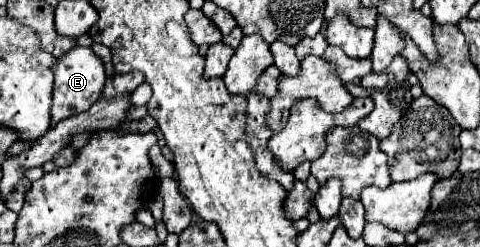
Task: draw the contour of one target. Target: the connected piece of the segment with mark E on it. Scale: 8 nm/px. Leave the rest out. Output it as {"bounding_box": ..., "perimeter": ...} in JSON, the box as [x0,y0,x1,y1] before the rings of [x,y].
{"bounding_box":[51,46,105,122],"perimeter":[[[75,46],[67,56],[57,58],[57,62],[51,66],[55,84],[53,84],[53,106],[51,106],[51,120],[59,122],[65,120],[67,116],[75,116],[79,112],[85,112],[95,104],[101,94],[103,94],[103,84],[105,84],[105,70],[103,62],[91,48],[85,46]]]}

